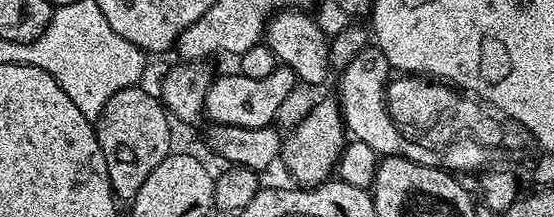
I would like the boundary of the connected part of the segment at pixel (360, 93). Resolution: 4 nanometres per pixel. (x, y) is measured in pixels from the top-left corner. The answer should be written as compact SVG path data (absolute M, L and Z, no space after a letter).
M365 46L359 55L336 77L337 92L335 99L341 107L341 116L348 135L359 142L367 142L378 157L396 156L398 153L408 160L419 164L433 164L431 150L422 146L401 148L402 129L392 120L385 100L386 85L391 80L391 69L385 55L376 46Z

